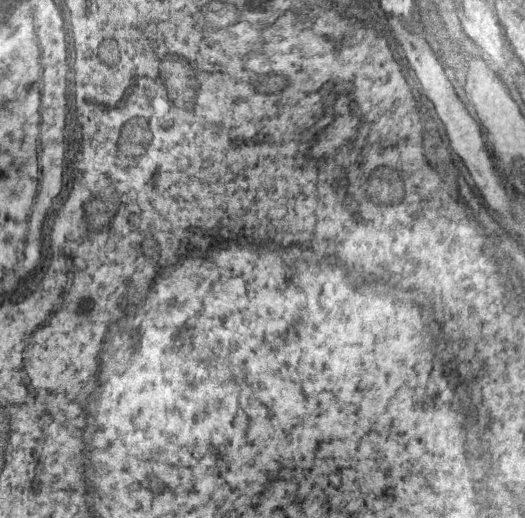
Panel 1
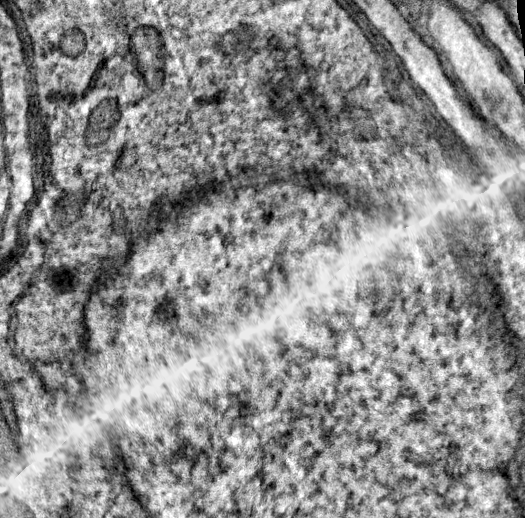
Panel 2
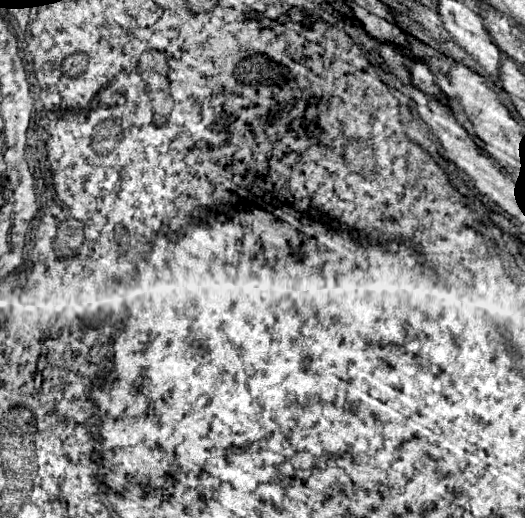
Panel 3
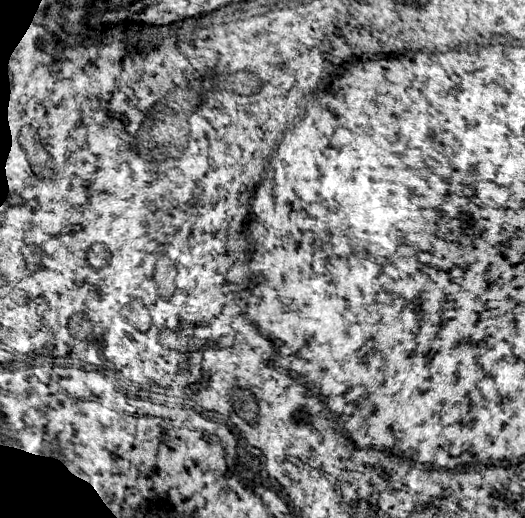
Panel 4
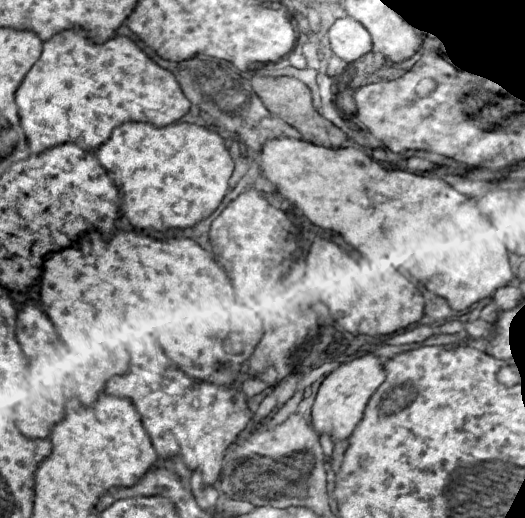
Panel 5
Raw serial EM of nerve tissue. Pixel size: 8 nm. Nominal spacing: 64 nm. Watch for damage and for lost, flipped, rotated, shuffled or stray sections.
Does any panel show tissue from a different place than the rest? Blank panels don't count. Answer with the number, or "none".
5

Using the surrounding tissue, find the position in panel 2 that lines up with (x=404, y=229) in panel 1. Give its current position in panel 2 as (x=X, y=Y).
(x=383, y=164)

